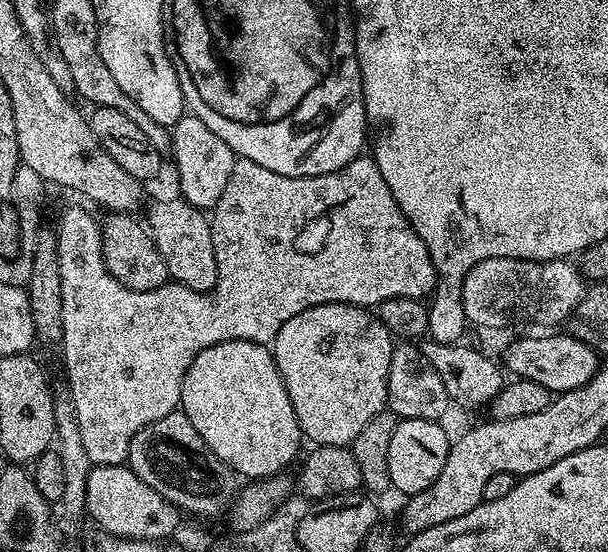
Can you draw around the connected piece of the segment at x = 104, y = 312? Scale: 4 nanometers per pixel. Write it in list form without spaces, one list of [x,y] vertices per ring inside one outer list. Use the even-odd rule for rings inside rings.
[[[370,157],[353,159],[339,171],[317,175],[311,179],[284,177],[280,173],[272,173],[272,169],[264,169],[264,165],[256,165],[256,161],[235,158],[232,177],[228,177],[228,185],[224,185],[224,193],[220,193],[220,201],[213,207],[209,221],[218,266],[218,283],[210,291],[193,291],[173,281],[166,282],[155,291],[128,289],[120,285],[120,281],[116,281],[116,277],[112,277],[112,273],[108,273],[104,265],[101,228],[97,218],[94,220],[82,207],[70,207],[56,223],[63,299],[63,337],[60,350],[66,358],[66,379],[70,382],[68,390],[70,398],[74,401],[76,417],[80,421],[80,441],[84,441],[84,449],[88,452],[91,464],[99,467],[125,464],[130,458],[132,437],[136,437],[140,429],[152,425],[152,421],[160,421],[160,417],[179,410],[184,377],[192,361],[196,361],[196,357],[204,349],[233,339],[247,339],[253,343],[270,345],[273,344],[280,325],[284,325],[284,321],[292,321],[292,317],[296,317],[296,313],[304,313],[304,309],[312,309],[325,303],[351,303],[354,307],[374,309],[379,303],[389,299],[422,299],[433,292],[434,284],[438,282],[438,274],[434,272],[432,257],[428,257],[424,241],[420,241],[416,229],[412,229],[412,225],[404,217],[400,205],[396,205],[396,197],[392,197],[388,181],[384,181],[380,169]]]

